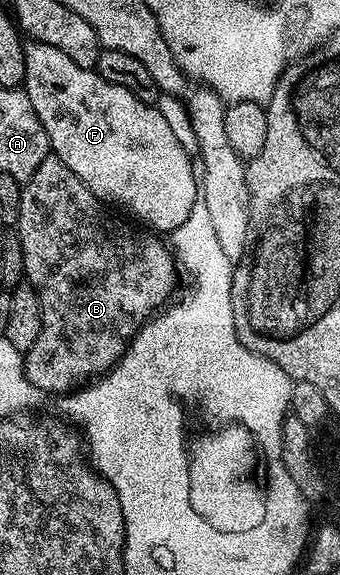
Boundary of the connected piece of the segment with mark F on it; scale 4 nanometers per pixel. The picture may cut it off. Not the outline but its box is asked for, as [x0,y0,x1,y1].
[24,41,200,233]

